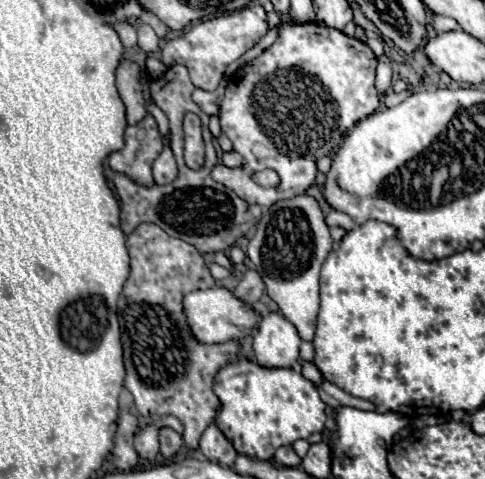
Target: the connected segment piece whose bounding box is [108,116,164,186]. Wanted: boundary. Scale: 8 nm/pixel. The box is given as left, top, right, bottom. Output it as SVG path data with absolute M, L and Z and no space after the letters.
M146 116L136 126L128 126L124 138L126 146L108 156L110 168L128 174L138 184L152 186L154 180L150 166L164 148L156 120L152 116Z

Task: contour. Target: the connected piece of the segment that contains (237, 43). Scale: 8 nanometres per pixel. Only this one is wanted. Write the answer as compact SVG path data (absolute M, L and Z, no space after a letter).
M250 6L236 10L228 16L194 24L186 34L168 40L162 48L162 62L166 66L184 64L190 72L190 80L200 90L216 90L224 78L224 70L230 62L238 60L254 42L258 42L268 32L266 12L262 6Z

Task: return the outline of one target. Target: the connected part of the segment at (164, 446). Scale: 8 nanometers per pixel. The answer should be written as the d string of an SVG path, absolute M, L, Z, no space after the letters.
M164 426L160 428L160 452L164 454L164 458L174 456L182 446L182 436L178 432L174 432L172 428Z

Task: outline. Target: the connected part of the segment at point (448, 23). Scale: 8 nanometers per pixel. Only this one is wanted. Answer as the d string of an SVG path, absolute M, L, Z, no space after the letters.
M432 14L430 18L430 24L436 32L448 32L448 30L456 30L458 28L458 22L454 18L446 18L446 16L438 16L438 14Z

